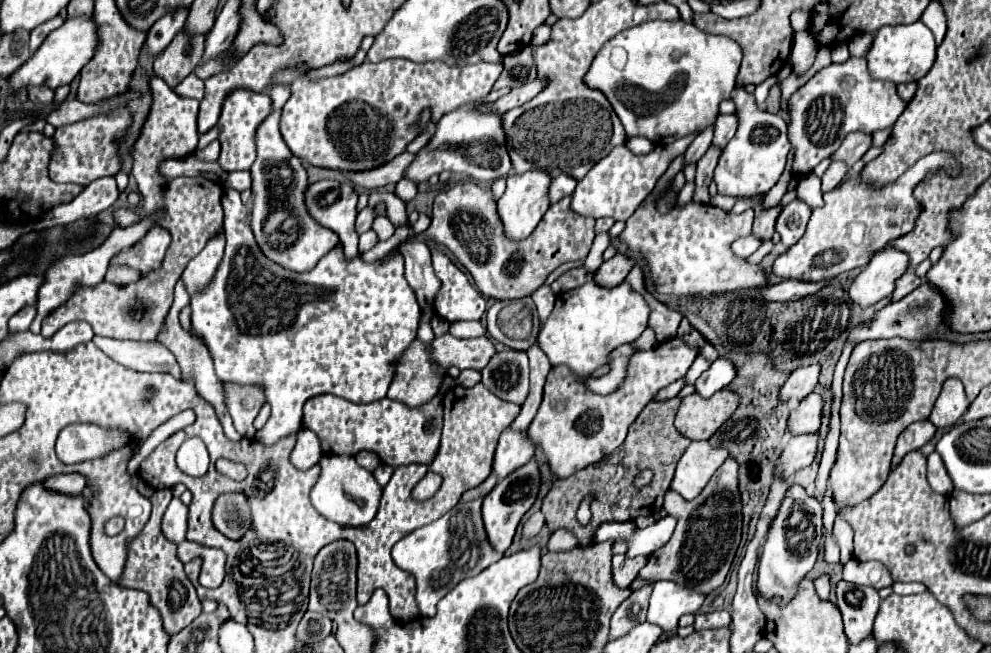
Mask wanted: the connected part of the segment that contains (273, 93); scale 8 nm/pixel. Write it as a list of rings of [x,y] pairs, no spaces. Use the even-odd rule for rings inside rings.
[[[274,86],[270,92],[270,98],[272,98],[272,108],[282,108],[290,96],[290,88],[288,86]]]

